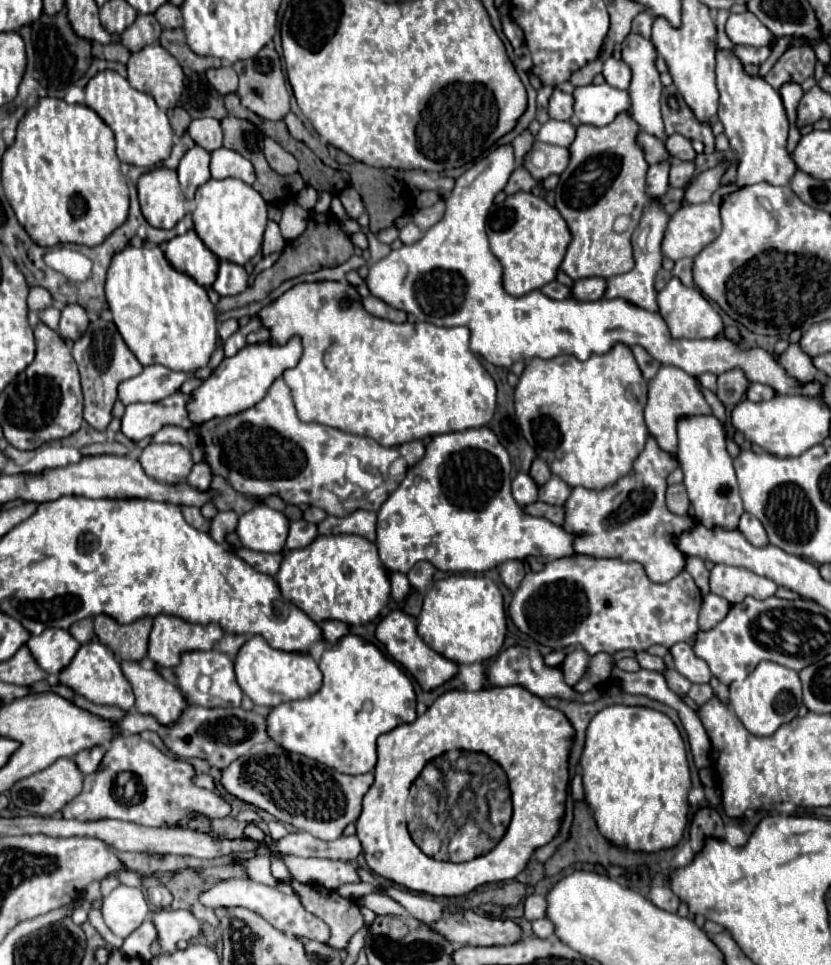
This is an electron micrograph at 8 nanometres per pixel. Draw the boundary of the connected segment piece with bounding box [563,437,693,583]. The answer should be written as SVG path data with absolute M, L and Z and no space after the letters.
M649 437L643 453L635 459L633 469L625 477L621 477L617 483L613 483L601 491L575 487L565 505L567 521L563 525L567 531L577 535L575 551L579 555L591 555L591 557L619 557L623 561L639 561L639 563L643 563L643 567L647 569L647 575L655 583L665 583L665 581L673 579L685 567L685 557L683 557L683 553L679 553L675 549L675 545L671 545L671 537L675 533L681 533L683 529L689 529L691 521L693 521L689 515L679 517L679 515L673 515L665 507L667 475L677 467L679 467L677 461L671 459L667 453L663 453L655 445L655 439Z

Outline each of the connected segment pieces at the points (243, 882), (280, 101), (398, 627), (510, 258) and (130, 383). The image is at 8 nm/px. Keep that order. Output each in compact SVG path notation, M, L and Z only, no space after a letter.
M229 879L229 881L221 881L213 889L205 891L199 899L201 899L203 905L207 905L211 909L217 909L217 907L245 907L245 909L251 909L251 911L259 913L263 919L267 919L271 925L275 925L275 929L279 929L279 931L283 931L287 935L307 937L307 939L315 939L315 941L321 941L321 943L325 943L331 937L331 929L327 927L327 923L323 919L319 919L317 915L309 913L301 905L299 897L285 895L285 893L273 889L273 887L255 883L251 879Z
M265 45L251 59L235 61L233 69L239 75L237 95L241 97L241 105L245 105L247 109L251 109L259 117L271 119L271 121L279 121L279 119L283 119L289 113L289 93L287 93L283 71L281 71L281 61L279 61L277 51L271 45Z
M393 611L393 613L385 615L381 619L381 623L377 625L377 639L385 645L387 653L417 679L417 683L421 685L423 691L431 691L431 689L443 685L445 681L453 679L457 675L459 667L457 667L457 663L453 663L453 661L445 659L443 655L435 653L433 649L429 649L425 645L425 641L417 635L415 627L417 627L417 621L413 617L405 615L403 611Z
M525 191L507 197L501 205L491 209L487 235L493 255L503 265L503 287L513 297L527 295L529 291L541 289L545 283L553 281L571 241L571 233L559 211L543 197L535 197Z
M149 365L137 377L131 377L119 385L119 399L123 405L161 401L181 389L187 373L167 369L165 365Z

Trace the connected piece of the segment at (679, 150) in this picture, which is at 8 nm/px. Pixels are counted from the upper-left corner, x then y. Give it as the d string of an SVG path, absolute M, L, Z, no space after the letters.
M671 135L671 137L667 137L665 145L667 145L667 151L675 159L679 159L679 161L693 161L695 155L697 155L695 149L691 147L691 141L685 139L683 135Z

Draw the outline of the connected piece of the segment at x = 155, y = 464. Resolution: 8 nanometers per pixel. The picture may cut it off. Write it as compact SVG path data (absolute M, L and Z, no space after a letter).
M171 443L147 445L141 451L139 463L151 479L167 485L183 483L193 467L191 453L183 445L171 445Z

